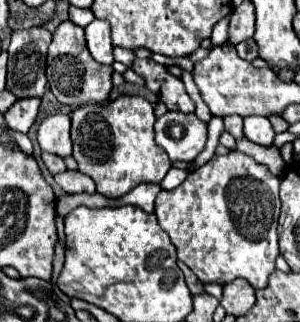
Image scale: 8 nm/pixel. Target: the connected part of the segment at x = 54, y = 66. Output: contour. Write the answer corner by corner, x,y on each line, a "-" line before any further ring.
64,21
58,25
50,49
48,49
48,67
46,67
46,77
48,77
48,85
50,91
54,93
54,97
58,99
58,103
68,105
72,109
88,105
88,103
96,103
100,107
110,103
110,91
112,91
112,73
114,69
108,65
100,65
86,47
86,39
84,39
84,29
74,25
72,21

